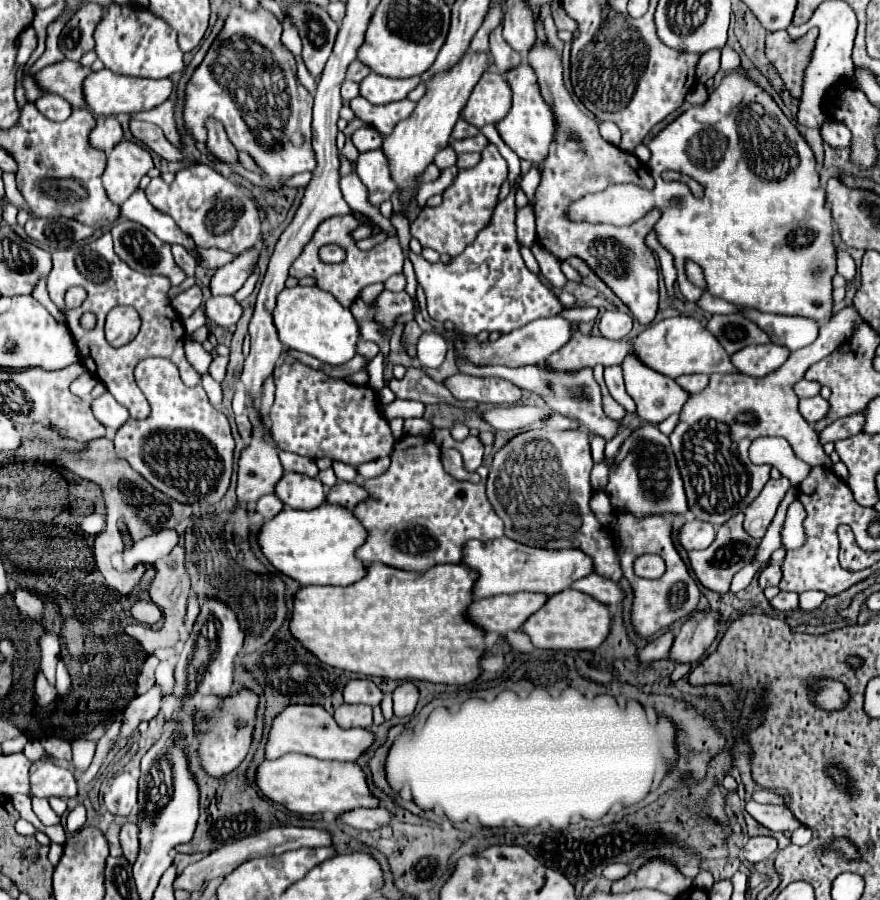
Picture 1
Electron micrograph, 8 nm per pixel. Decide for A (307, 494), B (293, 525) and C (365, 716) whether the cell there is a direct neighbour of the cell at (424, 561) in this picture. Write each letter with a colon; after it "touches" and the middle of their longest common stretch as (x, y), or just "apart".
A: apart
B: touches (363, 541)
C: apart

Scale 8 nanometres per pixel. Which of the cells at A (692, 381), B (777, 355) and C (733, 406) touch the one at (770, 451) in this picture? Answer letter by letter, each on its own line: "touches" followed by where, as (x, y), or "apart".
A: apart
B: apart
C: touches (769, 463)

